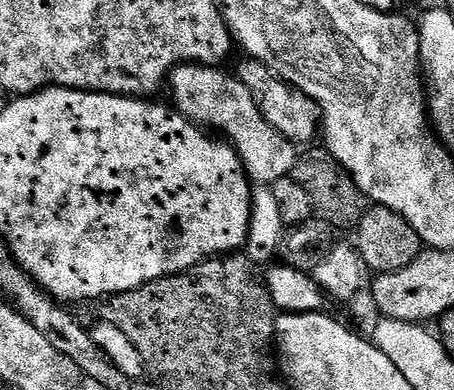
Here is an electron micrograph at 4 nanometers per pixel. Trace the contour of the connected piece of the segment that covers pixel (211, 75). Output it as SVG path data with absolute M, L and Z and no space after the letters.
M183 63L180 67L174 67L169 76L169 91L171 87L171 95L175 98L173 100L175 110L180 111L192 123L197 123L204 129L218 133L230 143L239 154L239 160L243 162L243 167L247 170L247 178L252 184L272 185L279 178L290 176L297 158L296 144L286 139L265 119L253 93L237 75L230 70L229 72L222 71L219 67L222 66L205 63Z

